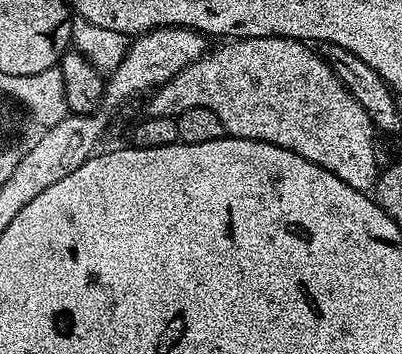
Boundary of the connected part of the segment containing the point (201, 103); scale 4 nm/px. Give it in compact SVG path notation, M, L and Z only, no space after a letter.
M242 37L218 45L221 45L218 49L210 48L195 63L183 67L179 75L148 94L144 116L176 118L183 111L191 111L191 107L207 107L207 111L223 122L228 136L266 141L290 149L331 171L331 175L339 175L347 187L362 191L374 188L379 166L373 124L367 111L359 107L355 95L339 83L335 71L331 71L320 52L312 53L306 42L292 37Z

